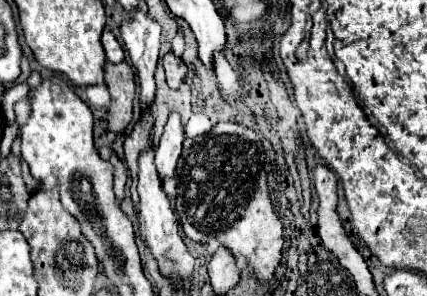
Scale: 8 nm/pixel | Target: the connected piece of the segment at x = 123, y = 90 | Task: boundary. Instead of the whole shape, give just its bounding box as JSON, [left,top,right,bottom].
[106,63,136,131]

